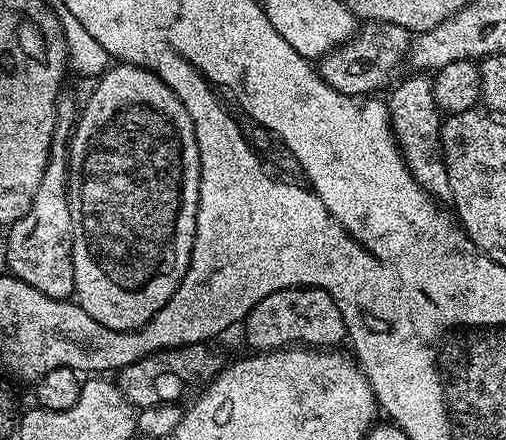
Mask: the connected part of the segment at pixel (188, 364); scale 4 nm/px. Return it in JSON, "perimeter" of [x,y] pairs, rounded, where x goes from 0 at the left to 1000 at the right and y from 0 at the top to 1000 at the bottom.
{"perimeter":[[[393,777],[381,786],[316,795],[310,805],[245,832],[227,852],[225,866],[259,923],[283,927],[354,916],[354,905],[370,891],[372,877],[387,877],[393,868],[409,873],[435,848],[439,820],[435,823],[433,809],[415,789],[417,784]]]}

